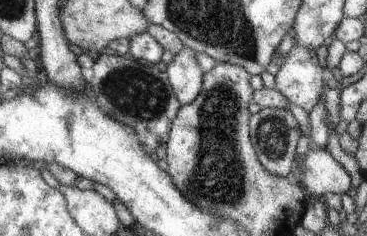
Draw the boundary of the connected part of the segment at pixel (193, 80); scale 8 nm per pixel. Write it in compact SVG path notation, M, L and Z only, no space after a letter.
M188 47L175 55L166 69L169 83L181 105L188 105L200 94L205 75L198 65L196 53Z

